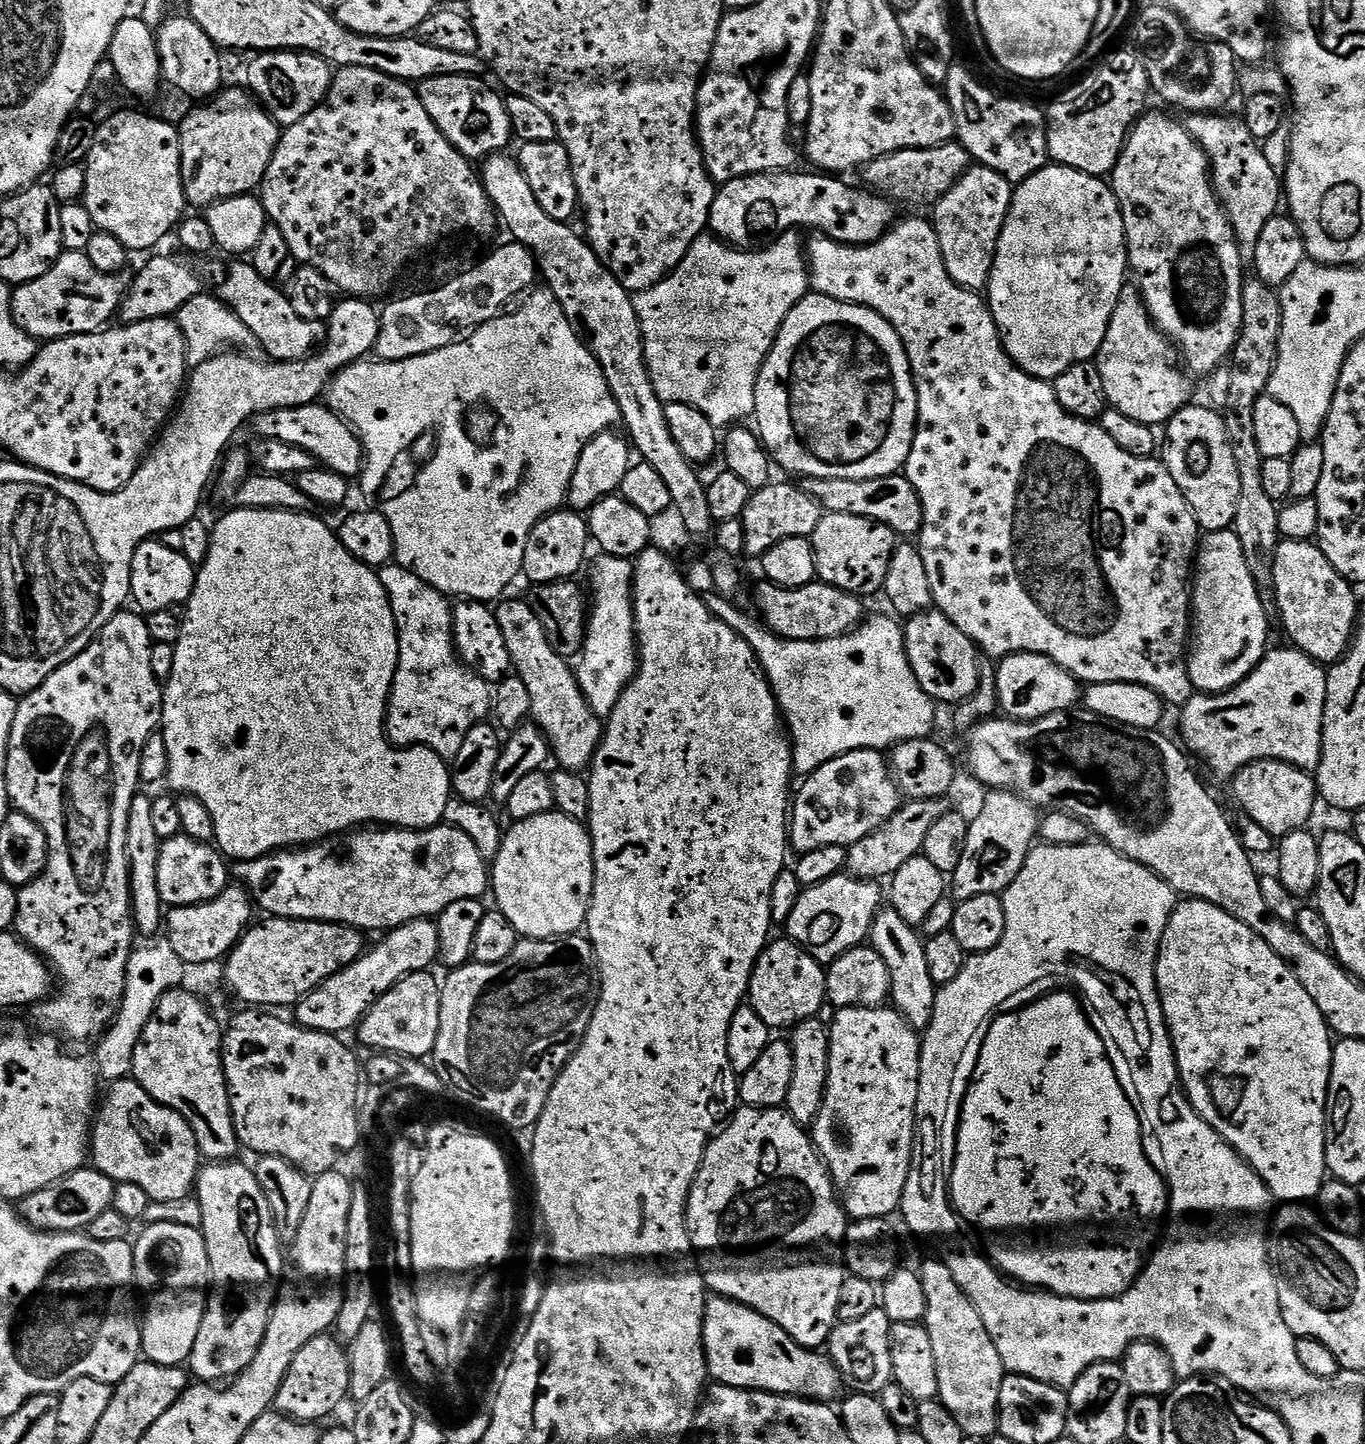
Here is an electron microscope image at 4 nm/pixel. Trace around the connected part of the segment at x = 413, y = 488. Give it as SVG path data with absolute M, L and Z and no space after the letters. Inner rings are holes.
M535 292L531 293L533 296L525 302L524 308L518 309L513 316L505 314L497 320L486 322L486 326L479 328L467 342L451 344L437 352L422 354L418 358L406 358L402 362L349 364L333 376L332 383L326 389L327 407L352 425L364 445L366 463L358 477L358 483L368 496L376 496L380 492L380 500L384 503L382 512L392 528L395 563L407 572L413 572L449 598L460 596L456 598L463 598L468 602L496 602L507 593L504 591L511 586L512 579L521 575L526 542L534 526L565 503L568 483L578 466L582 450L599 432L609 431L613 427L612 423L620 420L620 408L608 388L600 363L592 355L591 347L578 335L577 329L566 318L560 301L554 298L552 292ZM411 448L420 464L404 468Z

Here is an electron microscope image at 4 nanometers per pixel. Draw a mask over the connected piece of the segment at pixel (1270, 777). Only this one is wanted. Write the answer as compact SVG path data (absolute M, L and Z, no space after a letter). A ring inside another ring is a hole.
M1254 760L1236 773L1231 784L1232 792L1245 812L1243 815L1268 831L1273 838L1301 831L1318 805L1315 779L1305 769L1295 768L1282 760Z

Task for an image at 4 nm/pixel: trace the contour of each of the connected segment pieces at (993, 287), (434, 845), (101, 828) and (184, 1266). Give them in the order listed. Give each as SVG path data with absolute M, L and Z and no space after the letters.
M1052 162L1047 168L1038 170L1030 178L1019 181L1012 193L1012 205L1008 211L1006 222L1000 231L1000 237L996 243L992 268L990 267L990 279L986 289L986 303L992 309L992 317L996 328L1000 332L1000 341L1004 344L1004 351L1012 359L1013 364L1023 372L1029 372L1037 376L1039 380L1055 381L1056 377L1075 364L1083 364L1091 361L1097 355L1106 338L1106 330L1114 310L1122 303L1125 295L1124 271L1129 271L1128 246L1124 235L1124 216L1120 213L1120 203L1116 201L1116 193L1101 177L1082 174L1073 168L1064 168L1060 164Z
M380 826L375 830L356 830L345 835L341 844L316 842L304 846L312 848L304 848L301 852L277 850L267 856L259 856L257 860L241 860L235 865L234 876L241 880L237 881L246 889L255 907L265 908L269 917L316 920L318 923L344 924L346 927L383 933L401 928L411 920L439 917L446 906L459 900L479 900L489 891L490 868L472 838L465 834L463 827L444 827L405 830Z
M124 610L117 611L116 615L111 616L104 624L104 628L100 633L96 635L96 639L92 641L92 645L86 650L82 650L74 657L70 662L63 664L58 670L54 670L54 674L50 674L50 678L46 678L46 682L42 682L40 688L36 688L30 693L27 693L17 703L16 713L14 714L14 722L12 723L12 729L10 730L10 738L8 739L8 761L6 762L6 786L8 787L8 798L11 807L15 811L20 812L23 815L28 816L45 832L45 838L48 840L48 860L45 862L43 871L36 877L35 880L30 881L24 887L19 889L20 897L18 898L18 914L16 915L16 922L14 925L15 935L19 936L28 947L37 952L44 958L45 961L54 969L55 975L60 975L60 993L56 997L53 995L47 1002L39 1005L38 1011L40 1016L48 1024L57 1024L66 1035L72 1040L92 1040L104 1036L106 1029L112 1023L113 1017L117 1013L117 1005L123 998L124 983L127 982L127 964L134 951L134 943L132 944L132 938L134 939L134 927L132 919L132 902L131 902L131 878L128 871L128 851L126 850L126 822L130 818L130 806L132 805L132 799L138 794L136 788L140 784L140 755L144 752L144 747L148 744L148 739L152 736L152 731L161 727L164 719L164 690L162 684L156 680L154 676L154 670L151 669L151 652L152 652L152 639L150 638L150 630L148 629L147 619L143 615L137 614L135 611L124 612Z
M160 1220L157 1224L152 1224L137 1240L134 1240L132 1249L132 1257L134 1258L134 1270L136 1271L135 1287L148 1295L148 1309L142 1312L142 1352L145 1357L153 1364L161 1364L162 1366L180 1366L191 1357L194 1350L194 1338L198 1338L198 1326L202 1326L202 1318L204 1317L204 1309L206 1307L206 1297L210 1292L210 1277L212 1275L212 1267L210 1266L210 1258L206 1250L206 1242L204 1241L204 1233L199 1227L191 1228L188 1224L175 1224L172 1220Z

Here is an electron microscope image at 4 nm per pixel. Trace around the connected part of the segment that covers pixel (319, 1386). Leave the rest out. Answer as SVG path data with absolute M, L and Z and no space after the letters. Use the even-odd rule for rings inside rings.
M325 1334L316 1336L298 1354L294 1354L294 1362L290 1362L290 1370L286 1370L286 1378L280 1387L280 1393L276 1395L275 1411L292 1421L320 1422L323 1416L328 1416L343 1400L349 1399L348 1387L350 1386L350 1362L349 1353L345 1345L335 1335Z

